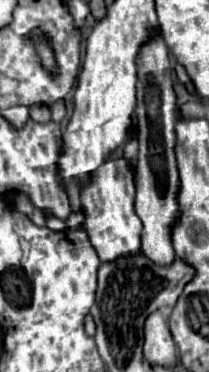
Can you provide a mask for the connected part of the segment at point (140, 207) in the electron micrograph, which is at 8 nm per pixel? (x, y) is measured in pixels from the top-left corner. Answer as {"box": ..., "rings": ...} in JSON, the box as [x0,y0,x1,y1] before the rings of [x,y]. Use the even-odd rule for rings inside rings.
{"box":[135,31,179,265],"rings":[[[159,31],[139,47],[137,53],[137,119],[139,119],[139,157],[135,161],[135,213],[143,223],[141,251],[157,265],[169,265],[175,259],[171,249],[171,225],[179,217],[175,193],[179,191],[179,173],[175,169],[175,121],[177,99],[173,93],[169,51]]]}

